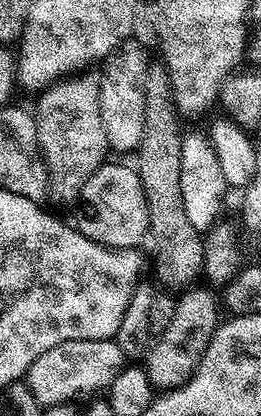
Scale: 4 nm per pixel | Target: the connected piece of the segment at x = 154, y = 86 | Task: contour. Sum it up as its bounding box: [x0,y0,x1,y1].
[134,64,203,291]

